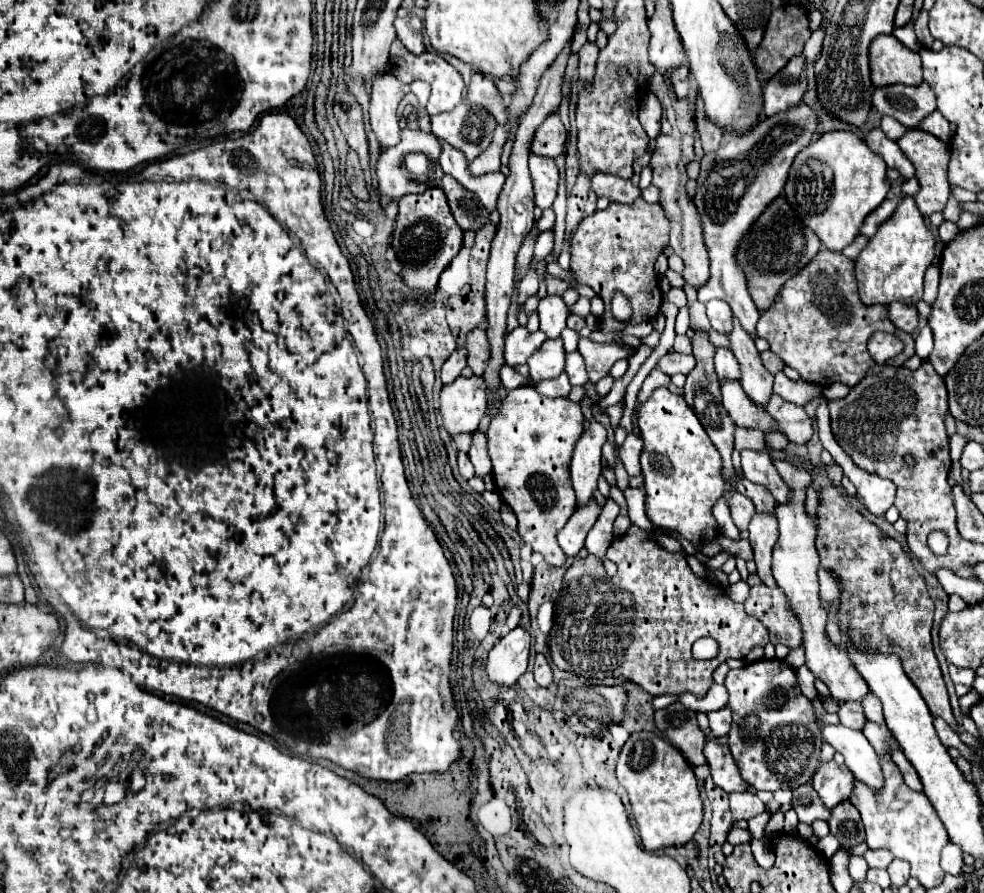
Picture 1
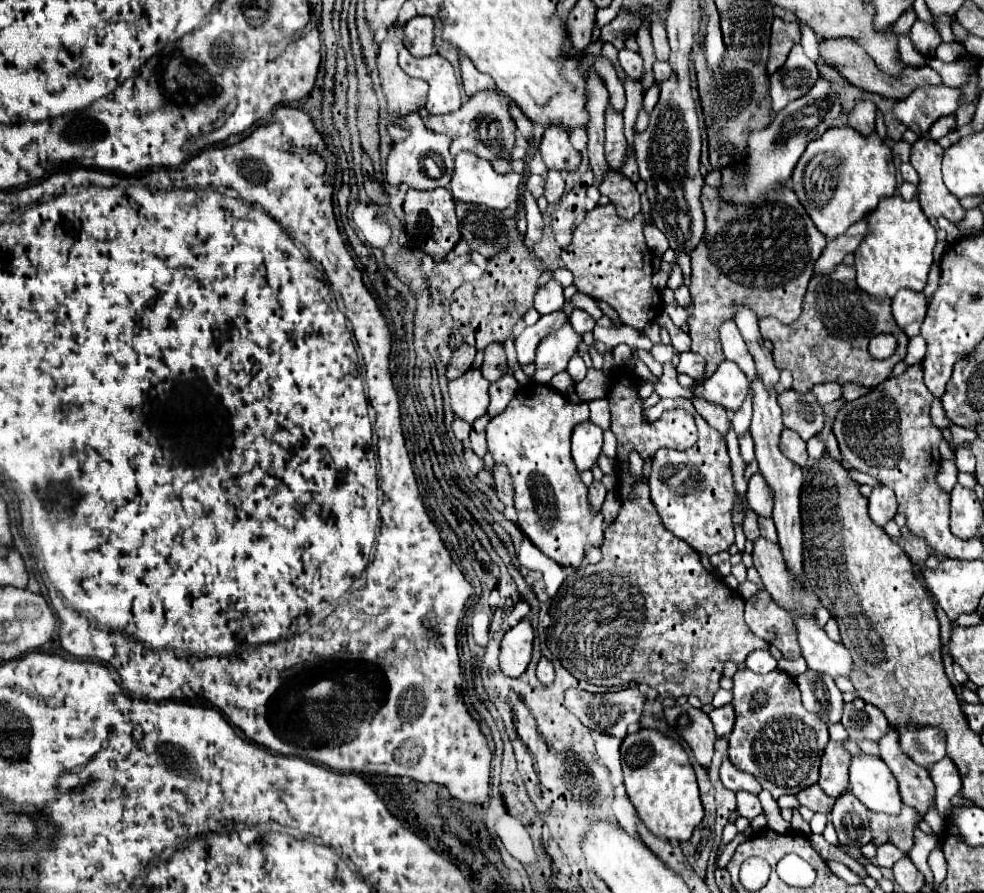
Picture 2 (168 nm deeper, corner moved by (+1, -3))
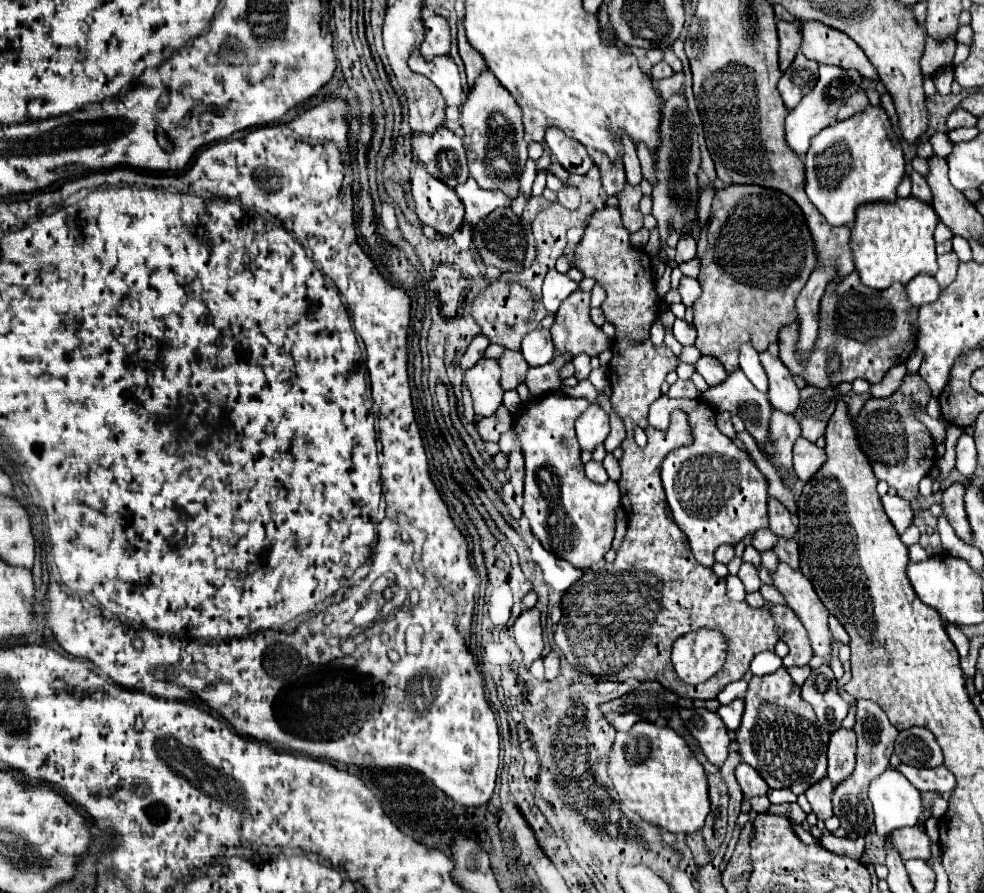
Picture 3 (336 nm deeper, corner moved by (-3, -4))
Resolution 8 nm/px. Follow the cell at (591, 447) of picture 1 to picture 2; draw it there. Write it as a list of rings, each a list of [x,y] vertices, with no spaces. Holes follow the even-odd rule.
[[[591,421],[577,423],[573,429],[573,439],[571,439],[571,451],[573,459],[579,471],[591,469],[591,465],[597,461],[603,445],[603,429]]]

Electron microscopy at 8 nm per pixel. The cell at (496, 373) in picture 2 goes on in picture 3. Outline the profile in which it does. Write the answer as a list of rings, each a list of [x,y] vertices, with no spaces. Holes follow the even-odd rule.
[[[505,350],[503,356],[499,358],[499,368],[501,368],[501,386],[505,390],[515,390],[519,382],[525,380],[527,374],[527,362],[523,360],[521,352]]]

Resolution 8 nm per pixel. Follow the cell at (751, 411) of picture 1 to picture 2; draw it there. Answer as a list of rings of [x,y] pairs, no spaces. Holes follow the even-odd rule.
[[[785,429],[783,435],[781,435],[781,451],[791,459],[795,461],[801,469],[809,463],[809,455],[807,455],[807,447],[805,447],[805,441],[791,429]]]

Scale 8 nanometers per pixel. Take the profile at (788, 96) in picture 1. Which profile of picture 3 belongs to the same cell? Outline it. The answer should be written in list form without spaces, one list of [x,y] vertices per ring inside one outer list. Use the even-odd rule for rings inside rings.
[[[799,52],[795,56],[791,68],[787,68],[787,72],[783,72],[783,76],[781,76],[779,84],[777,84],[785,106],[789,110],[793,110],[799,104],[799,100],[815,86],[817,78],[819,78],[817,62],[809,60],[807,56],[803,56]]]

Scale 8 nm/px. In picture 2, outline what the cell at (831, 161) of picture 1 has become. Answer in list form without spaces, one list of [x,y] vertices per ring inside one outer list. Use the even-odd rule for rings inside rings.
[[[831,127],[807,145],[791,179],[813,223],[827,239],[835,239],[877,207],[881,197],[895,193],[893,153],[877,133],[861,135],[851,127]]]

